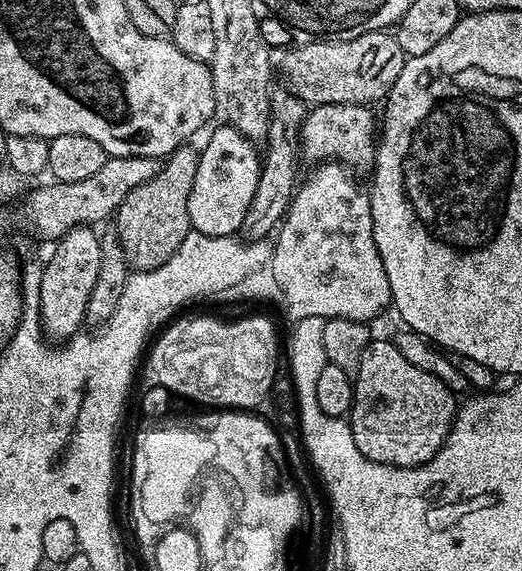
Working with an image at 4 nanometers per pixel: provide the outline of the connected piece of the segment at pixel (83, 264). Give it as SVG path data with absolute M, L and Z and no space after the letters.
M77 226L74 230L67 230L60 238L54 262L46 272L46 279L41 289L41 299L38 302L40 325L47 335L54 340L65 340L74 337L83 329L88 308L88 296L92 296L92 288L96 285L96 272L100 272L100 238L91 227Z

